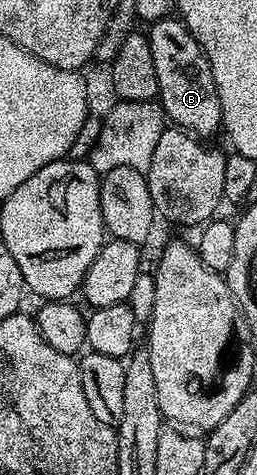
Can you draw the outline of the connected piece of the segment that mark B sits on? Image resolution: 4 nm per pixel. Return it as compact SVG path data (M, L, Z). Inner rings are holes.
M175 16L163 17L147 26L150 55L154 55L154 71L158 71L158 104L173 126L186 129L201 139L212 139L221 132L220 104L214 75L202 47L190 35L184 22Z

